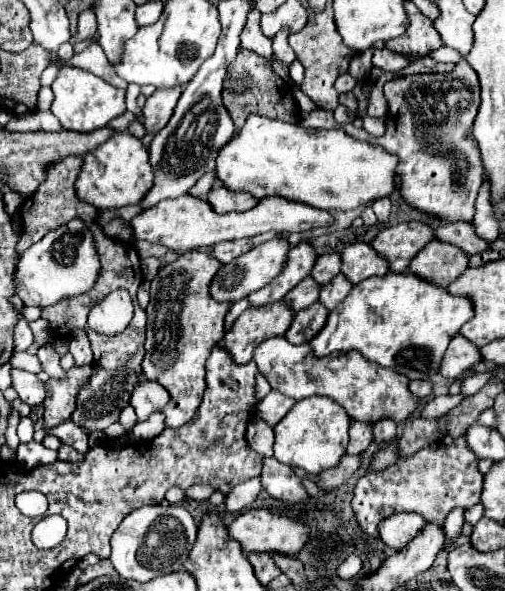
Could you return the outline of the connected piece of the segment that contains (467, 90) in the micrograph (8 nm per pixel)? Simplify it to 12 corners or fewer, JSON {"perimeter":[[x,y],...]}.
{"perimeter":[[477,72],[397,76],[387,130],[369,136],[313,108],[305,128],[341,128],[389,148],[403,200],[471,222],[483,184],[473,138]]}

